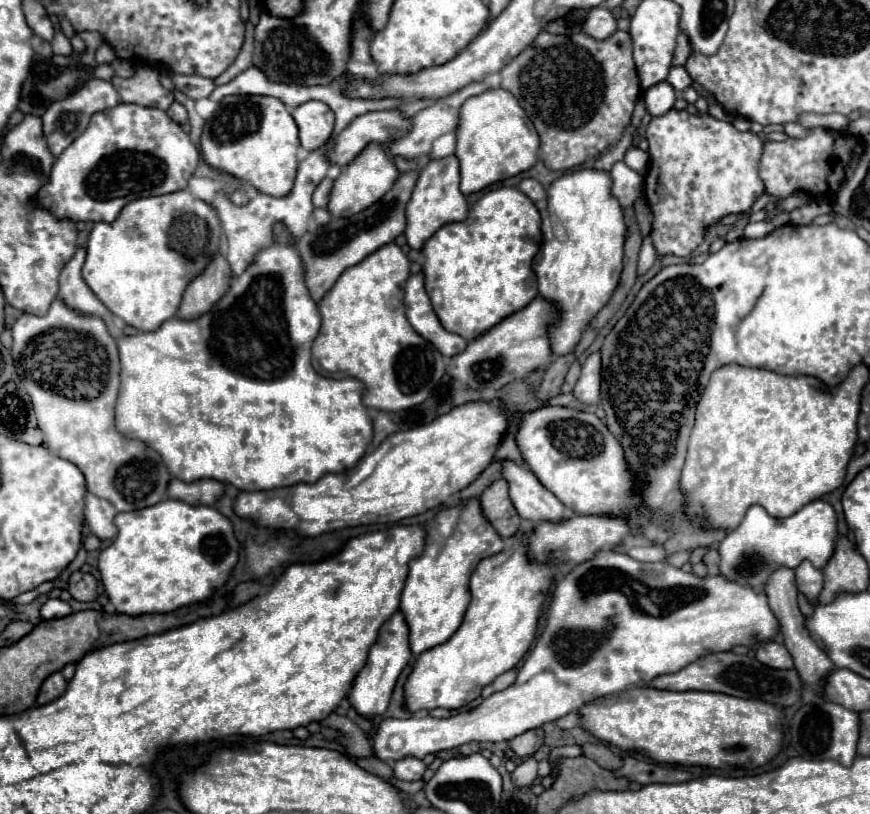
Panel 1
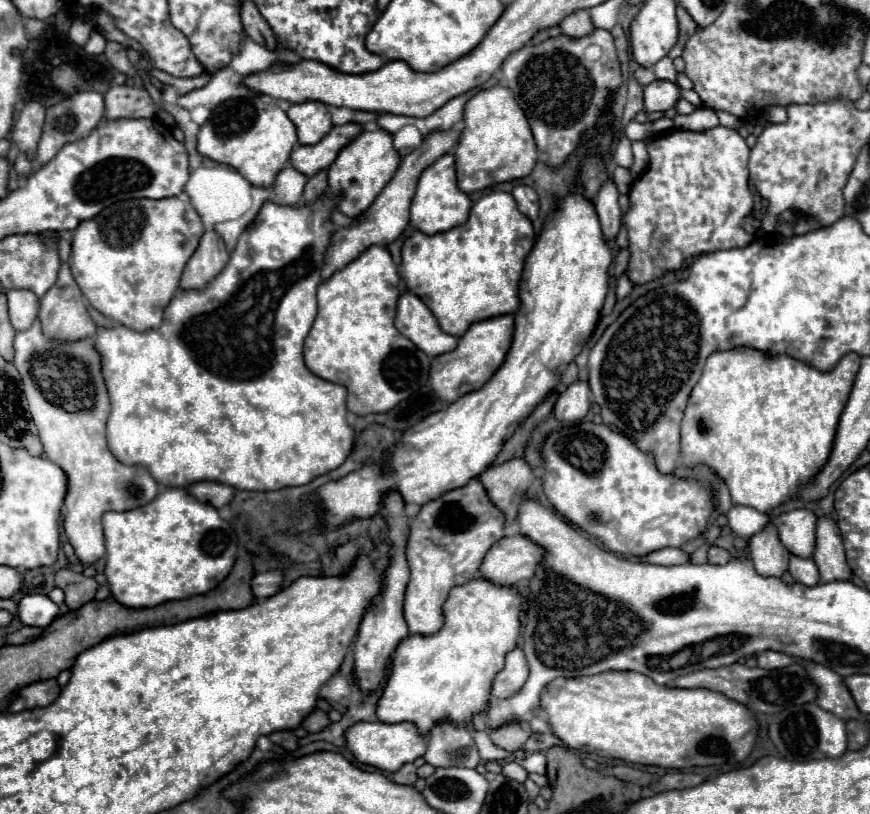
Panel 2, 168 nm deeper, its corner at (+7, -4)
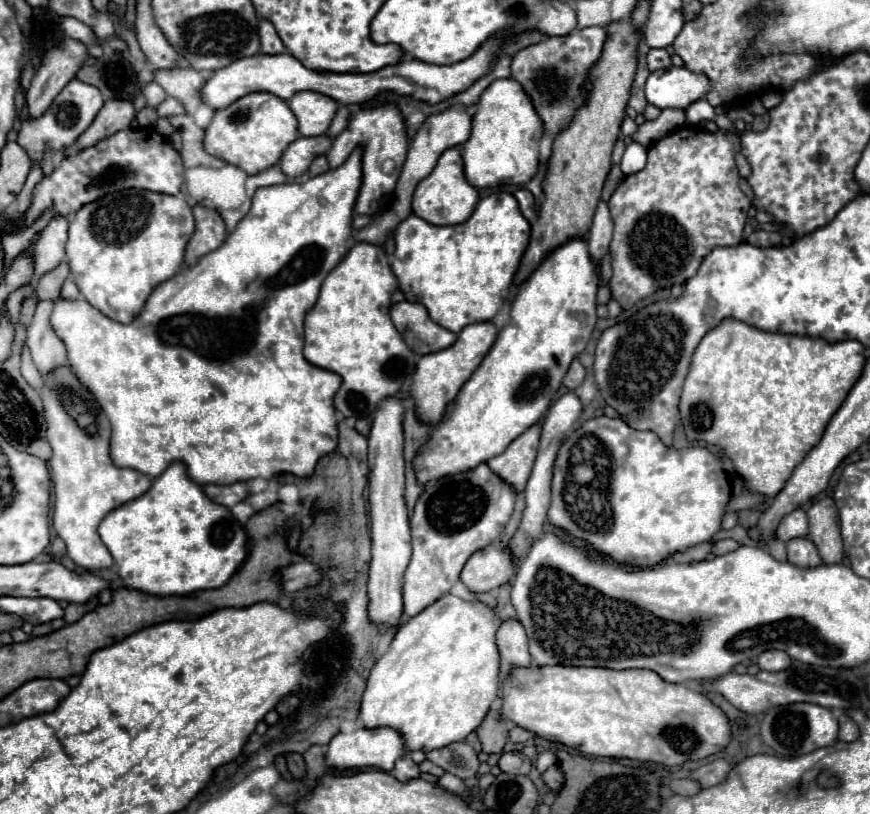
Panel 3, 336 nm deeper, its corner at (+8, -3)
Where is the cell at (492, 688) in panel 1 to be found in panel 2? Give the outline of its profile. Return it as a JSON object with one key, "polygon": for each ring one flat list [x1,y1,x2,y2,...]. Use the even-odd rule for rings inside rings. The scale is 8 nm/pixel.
{"polygon":[[516,646,506,654,506,666,496,674,492,696,494,698,508,698,514,696,528,680,528,662,524,652]]}

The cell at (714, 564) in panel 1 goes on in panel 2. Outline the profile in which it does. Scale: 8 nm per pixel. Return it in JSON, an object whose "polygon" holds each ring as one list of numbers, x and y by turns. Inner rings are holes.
{"polygon":[[710,546,708,550,708,562,710,564,726,564,726,560,730,560,732,554,720,546]]}

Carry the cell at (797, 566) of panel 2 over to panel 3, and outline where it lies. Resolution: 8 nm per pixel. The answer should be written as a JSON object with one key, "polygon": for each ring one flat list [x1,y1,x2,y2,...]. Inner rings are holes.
{"polygon":[[791,539,787,541,789,563,797,563,797,567,817,567,821,565,821,557,815,545,809,539]]}

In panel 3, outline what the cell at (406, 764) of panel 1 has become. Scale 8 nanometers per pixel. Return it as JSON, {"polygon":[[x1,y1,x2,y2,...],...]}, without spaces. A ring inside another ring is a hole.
{"polygon":[[401,757,397,763,395,763,395,769,391,771,391,775,399,781,409,781,409,779,415,779,419,777,419,767,409,759,409,757]]}

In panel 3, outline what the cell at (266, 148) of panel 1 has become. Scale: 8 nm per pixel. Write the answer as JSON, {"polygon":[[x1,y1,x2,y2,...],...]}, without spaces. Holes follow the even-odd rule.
{"polygon":[[249,93,213,115,211,125,205,129,205,151,241,167,247,175,257,175,257,171,277,165,285,147,297,137,297,119,283,99,271,93]]}

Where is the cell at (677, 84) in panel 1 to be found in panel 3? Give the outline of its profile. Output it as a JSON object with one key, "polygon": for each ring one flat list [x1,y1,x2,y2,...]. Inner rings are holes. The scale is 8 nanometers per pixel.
{"polygon":[[651,49,647,55,649,71,659,71,659,69,669,69,671,67,671,57,665,49]]}

